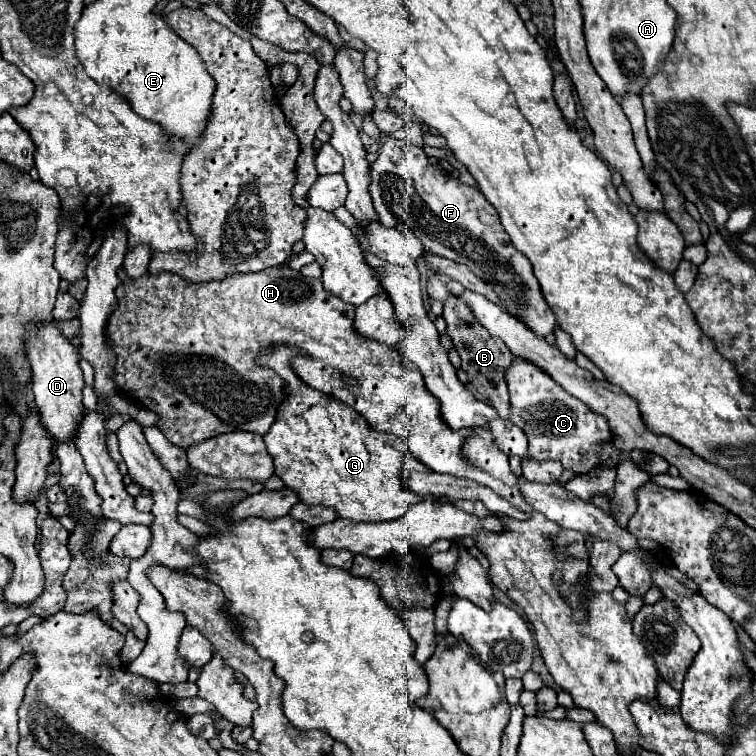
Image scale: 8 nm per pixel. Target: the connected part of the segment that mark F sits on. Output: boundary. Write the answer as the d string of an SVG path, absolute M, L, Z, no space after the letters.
M383 137L379 157L371 165L371 197L373 197L375 211L379 215L379 221L385 227L393 227L393 229L399 229L399 231L401 231L401 225L409 227L417 235L417 239L423 243L427 253L463 263L475 275L485 279L485 283L489 283L493 287L493 291L497 291L497 295L501 295L507 309L511 313L523 317L525 325L535 335L539 335L543 339L553 335L553 329L557 327L557 321L555 321L553 311L549 311L549 307L543 301L541 287L539 287L539 283L533 275L533 267L531 267L529 259L525 259L525 255L521 255L513 247L509 235L505 233L503 225L499 223L499 213L495 211L493 205L487 203L487 199L483 197L481 191L459 183L457 179L439 171L439 167L431 167L425 151L421 147L415 147L415 145L411 145L407 141L401 141L401 139Z

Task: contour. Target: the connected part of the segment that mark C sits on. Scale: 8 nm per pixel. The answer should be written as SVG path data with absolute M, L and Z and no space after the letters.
M513 357L513 363L505 369L505 381L511 397L509 419L527 435L531 459L559 461L563 469L569 469L575 475L587 473L595 467L601 443L607 443L613 437L603 415L597 415L585 403L575 401L573 395L563 391L543 369L521 357Z

